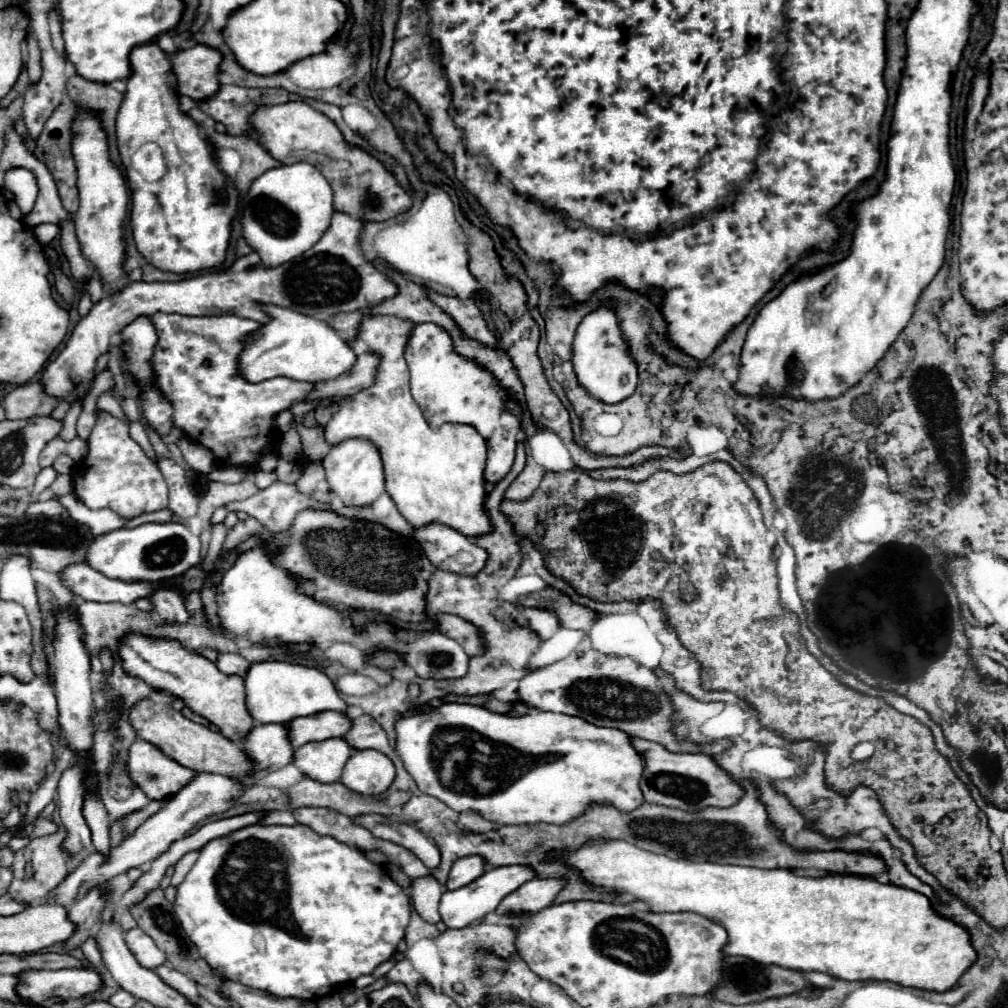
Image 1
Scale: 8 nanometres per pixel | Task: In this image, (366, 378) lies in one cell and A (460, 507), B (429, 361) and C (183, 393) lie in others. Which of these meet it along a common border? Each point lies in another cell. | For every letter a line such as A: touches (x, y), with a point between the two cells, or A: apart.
A: touches (375, 375)
B: apart
C: touches (309, 392)

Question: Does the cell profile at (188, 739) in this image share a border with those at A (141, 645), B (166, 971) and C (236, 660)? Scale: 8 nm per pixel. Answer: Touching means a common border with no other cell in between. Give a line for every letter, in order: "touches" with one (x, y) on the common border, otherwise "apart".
A: touches (228, 737)
B: apart
C: apart

